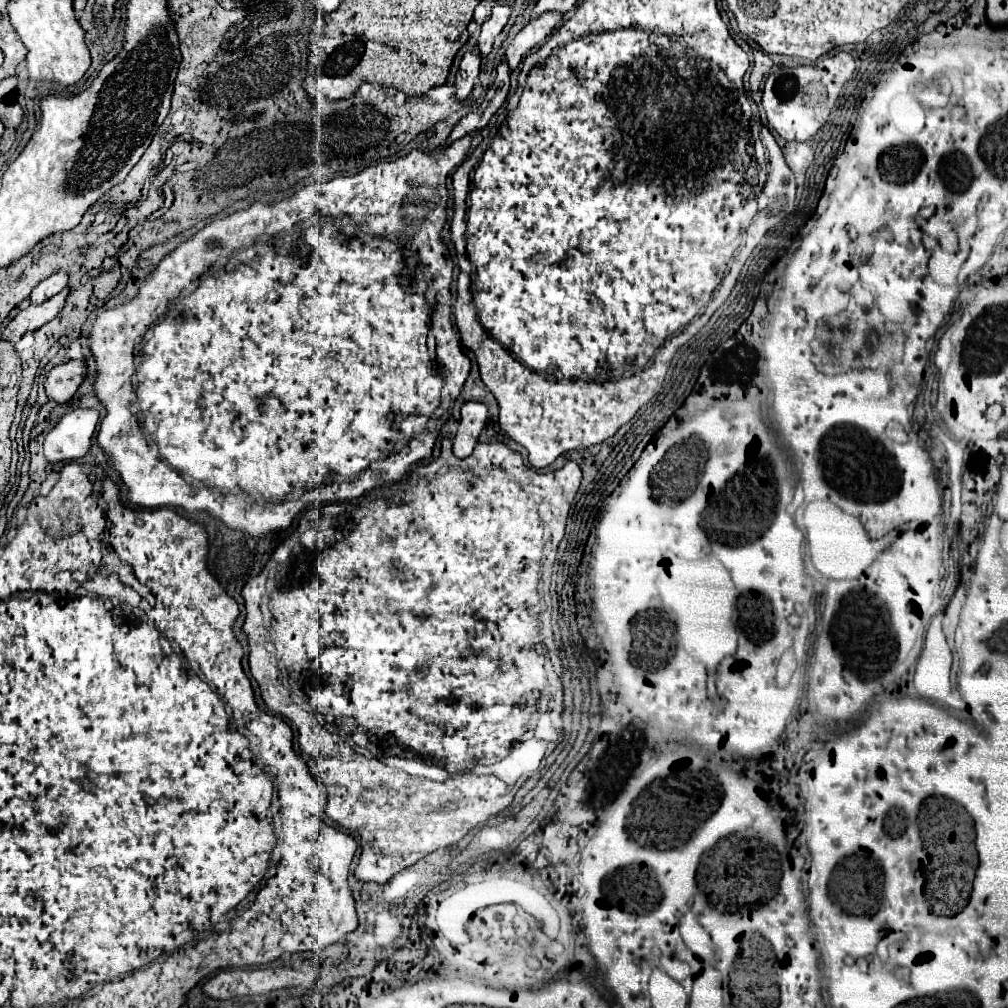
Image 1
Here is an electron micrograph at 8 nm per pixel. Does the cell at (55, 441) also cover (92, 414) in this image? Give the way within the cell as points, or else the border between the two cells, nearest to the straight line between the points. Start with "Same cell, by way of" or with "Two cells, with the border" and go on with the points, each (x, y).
Same cell, by way of (73, 428)

